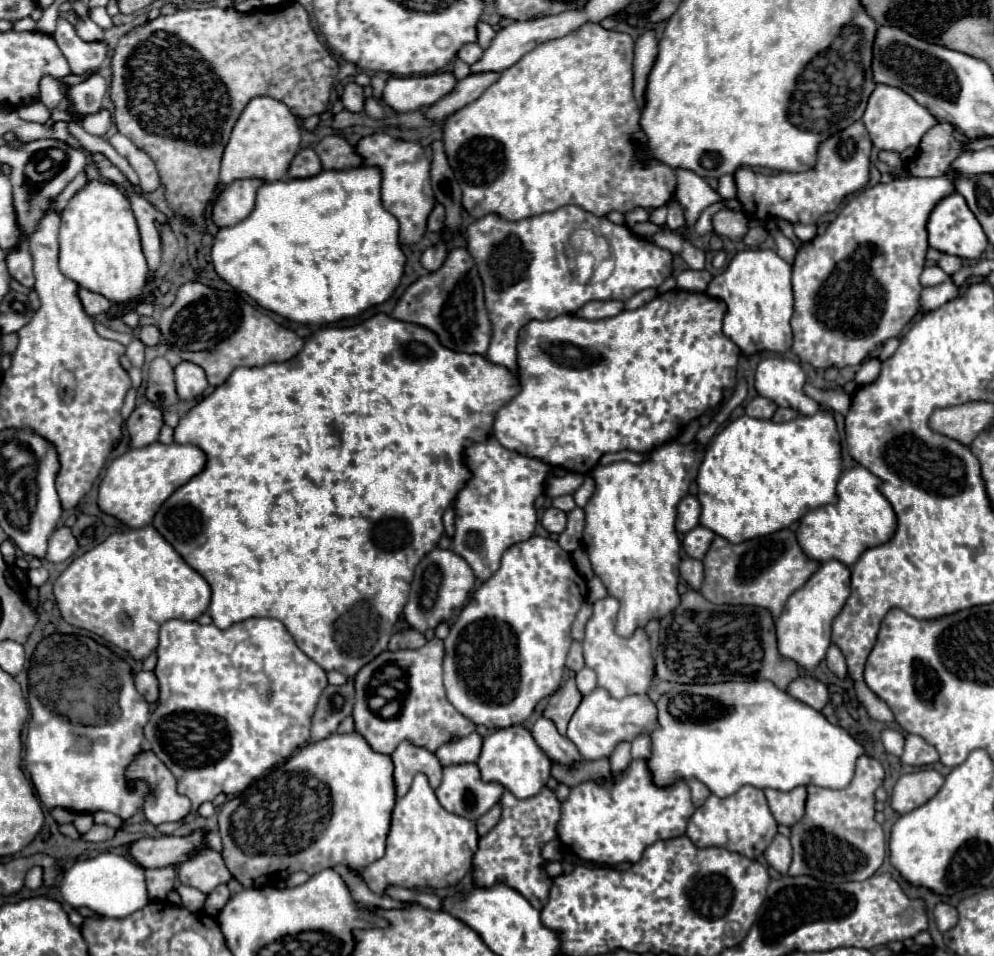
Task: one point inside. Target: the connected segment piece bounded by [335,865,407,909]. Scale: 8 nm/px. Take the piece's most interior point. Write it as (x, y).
(361, 893)

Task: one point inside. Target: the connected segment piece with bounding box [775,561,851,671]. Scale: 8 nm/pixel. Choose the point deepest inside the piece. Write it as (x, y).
(804, 629)

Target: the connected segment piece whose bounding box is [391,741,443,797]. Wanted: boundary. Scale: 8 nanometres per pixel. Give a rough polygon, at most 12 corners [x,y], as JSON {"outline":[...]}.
{"outline":[[409,741],[391,753],[395,793],[403,797],[417,773],[431,789],[441,783],[441,763]]}

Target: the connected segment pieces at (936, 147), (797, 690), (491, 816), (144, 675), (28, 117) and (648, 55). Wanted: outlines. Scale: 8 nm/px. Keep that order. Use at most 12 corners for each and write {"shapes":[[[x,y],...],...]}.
{"shapes":[[[939,121],[907,161],[913,177],[945,177],[965,143]],[[809,675],[787,689],[797,701],[821,711],[829,701],[825,683]],[[501,805],[477,819],[477,833],[485,835],[501,819]],[[149,671],[135,675],[137,691],[147,703],[159,695],[157,677]],[[41,101],[21,105],[19,117],[45,123],[51,115]],[[647,31],[635,43],[635,97],[643,107],[647,75],[657,57],[657,39]]]}

